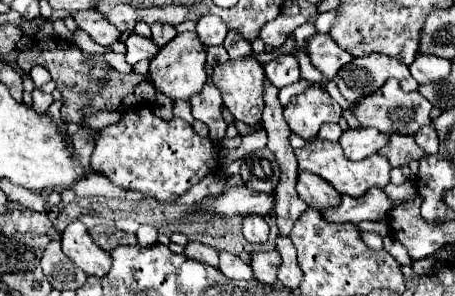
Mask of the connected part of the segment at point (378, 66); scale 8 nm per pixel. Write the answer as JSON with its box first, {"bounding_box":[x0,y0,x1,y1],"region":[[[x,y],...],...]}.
{"bounding_box":[336,53,418,103],"region":[[[378,53],[356,57],[352,63],[346,63],[342,71],[338,71],[336,83],[350,103],[358,103],[362,97],[376,93],[390,78],[398,79],[406,92],[418,89],[418,82],[404,63]]]}

